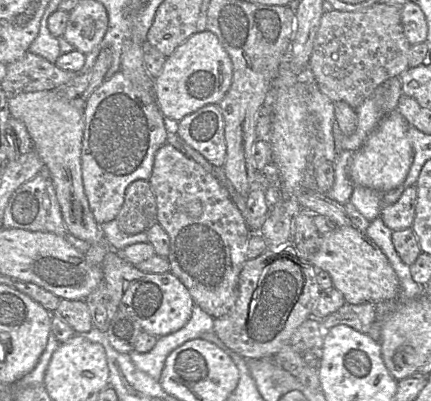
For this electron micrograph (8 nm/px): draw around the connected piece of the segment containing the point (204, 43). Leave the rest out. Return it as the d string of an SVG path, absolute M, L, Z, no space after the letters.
M208 30L196 32L165 58L161 74L154 80L154 97L162 115L176 124L208 104L219 104L230 88L233 66L217 36Z

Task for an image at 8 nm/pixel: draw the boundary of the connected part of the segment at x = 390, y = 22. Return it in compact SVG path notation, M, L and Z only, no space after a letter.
M377 2L359 11L331 10L323 12L308 62L319 90L331 101L343 101L356 109L375 89L392 77L399 77L409 69L411 44L408 42L401 21L401 7Z

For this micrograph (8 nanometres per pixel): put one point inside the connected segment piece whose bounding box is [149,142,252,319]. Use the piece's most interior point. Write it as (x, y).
(207, 253)

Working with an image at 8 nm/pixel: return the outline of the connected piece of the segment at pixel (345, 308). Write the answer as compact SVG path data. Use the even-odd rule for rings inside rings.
M345 303L336 312L323 318L320 324L325 331L337 325L347 325L362 334L367 334L376 318L375 307L374 303Z

